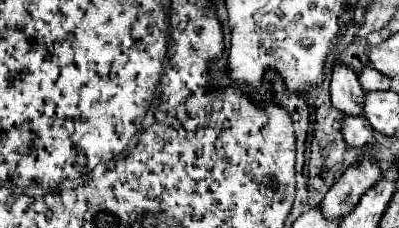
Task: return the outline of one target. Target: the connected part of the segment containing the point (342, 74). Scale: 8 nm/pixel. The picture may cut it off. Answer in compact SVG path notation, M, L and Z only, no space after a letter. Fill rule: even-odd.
M333 63L329 91L331 91L331 105L337 107L341 113L347 115L361 113L361 95L365 95L365 91L357 83L357 73L351 67L343 63Z

